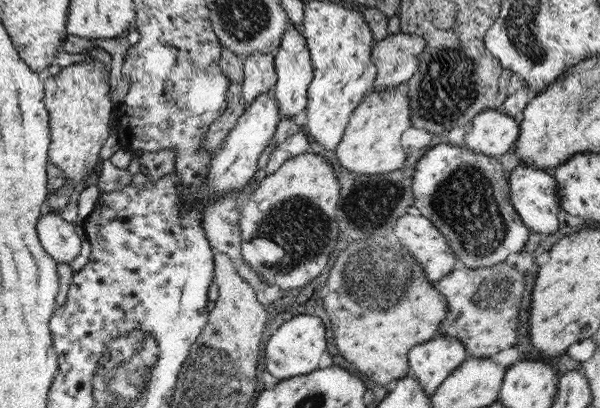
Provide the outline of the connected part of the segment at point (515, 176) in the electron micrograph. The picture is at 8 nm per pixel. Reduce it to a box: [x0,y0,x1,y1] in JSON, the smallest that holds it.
[507,163,563,236]

